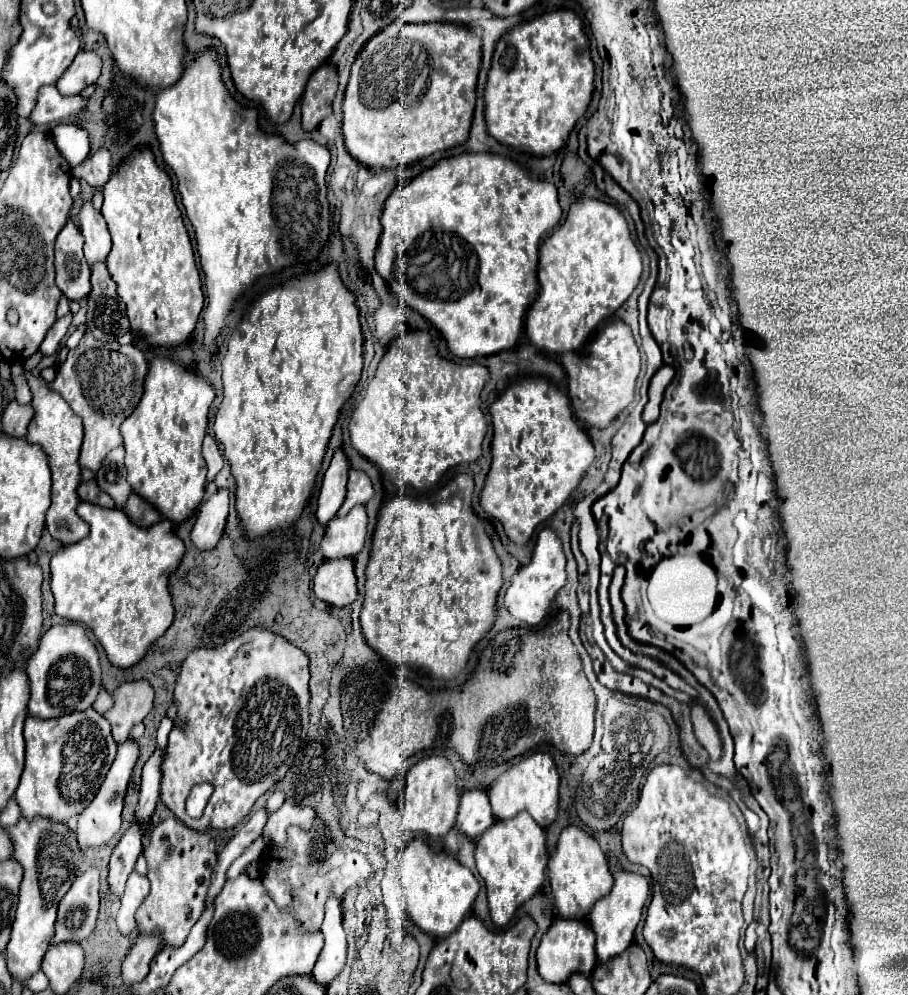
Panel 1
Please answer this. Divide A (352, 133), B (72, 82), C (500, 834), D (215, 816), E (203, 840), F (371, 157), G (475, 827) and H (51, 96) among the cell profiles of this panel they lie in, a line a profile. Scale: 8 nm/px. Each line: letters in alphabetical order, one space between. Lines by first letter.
A F
B
C
D
E
G
H

